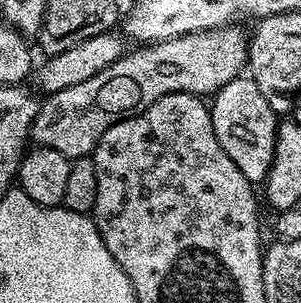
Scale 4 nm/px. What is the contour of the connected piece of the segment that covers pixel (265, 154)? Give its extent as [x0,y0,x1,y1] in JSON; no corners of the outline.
[210,76,281,184]

